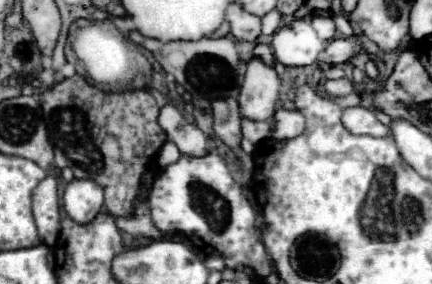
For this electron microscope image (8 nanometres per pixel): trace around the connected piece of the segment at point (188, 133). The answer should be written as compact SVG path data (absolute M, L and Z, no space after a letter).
M166 104L160 108L158 114L160 128L168 134L168 138L180 148L182 154L188 156L204 156L208 152L208 138L202 134L202 130L188 122L182 114L182 110L174 104Z

